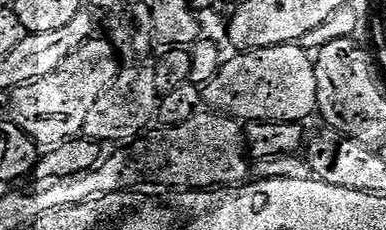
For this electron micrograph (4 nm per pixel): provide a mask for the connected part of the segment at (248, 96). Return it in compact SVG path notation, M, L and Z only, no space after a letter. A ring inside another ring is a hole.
M281 44L264 49L253 49L244 52L236 61L222 66L218 73L205 85L205 101L212 110L231 113L237 117L253 121L269 121L272 119L303 119L314 114L318 107L320 88L316 76L315 57L306 48L298 44Z

